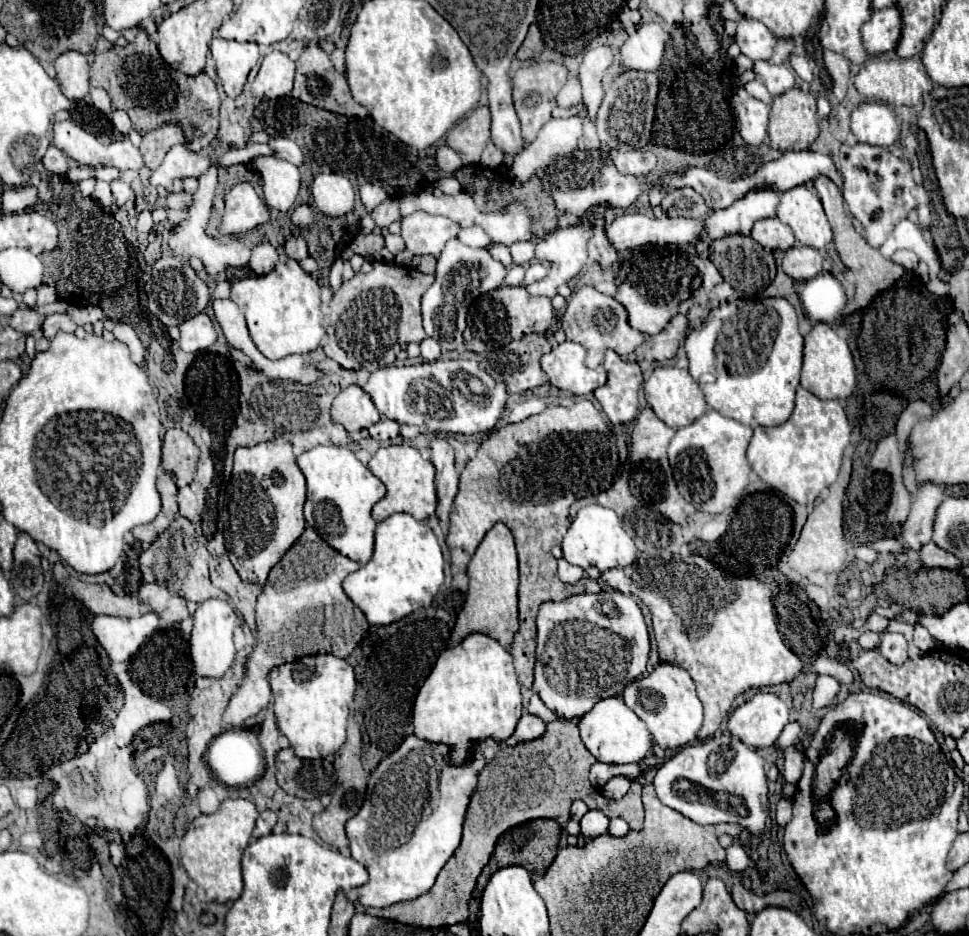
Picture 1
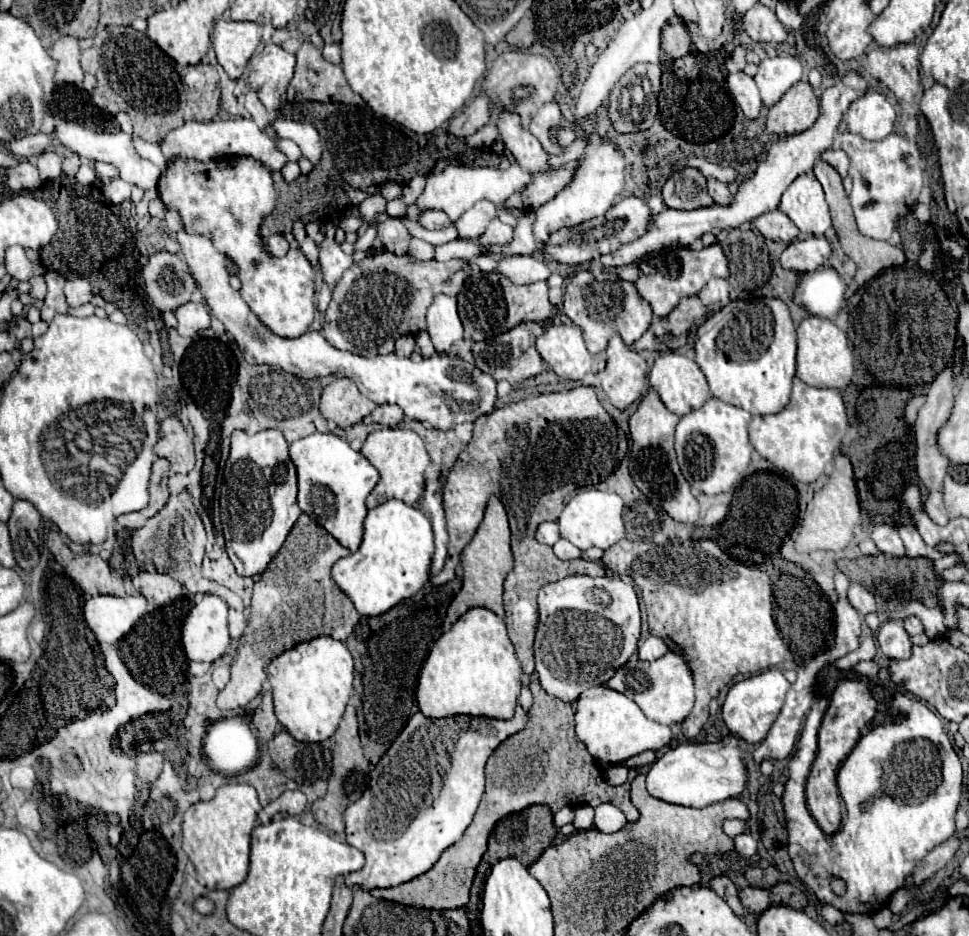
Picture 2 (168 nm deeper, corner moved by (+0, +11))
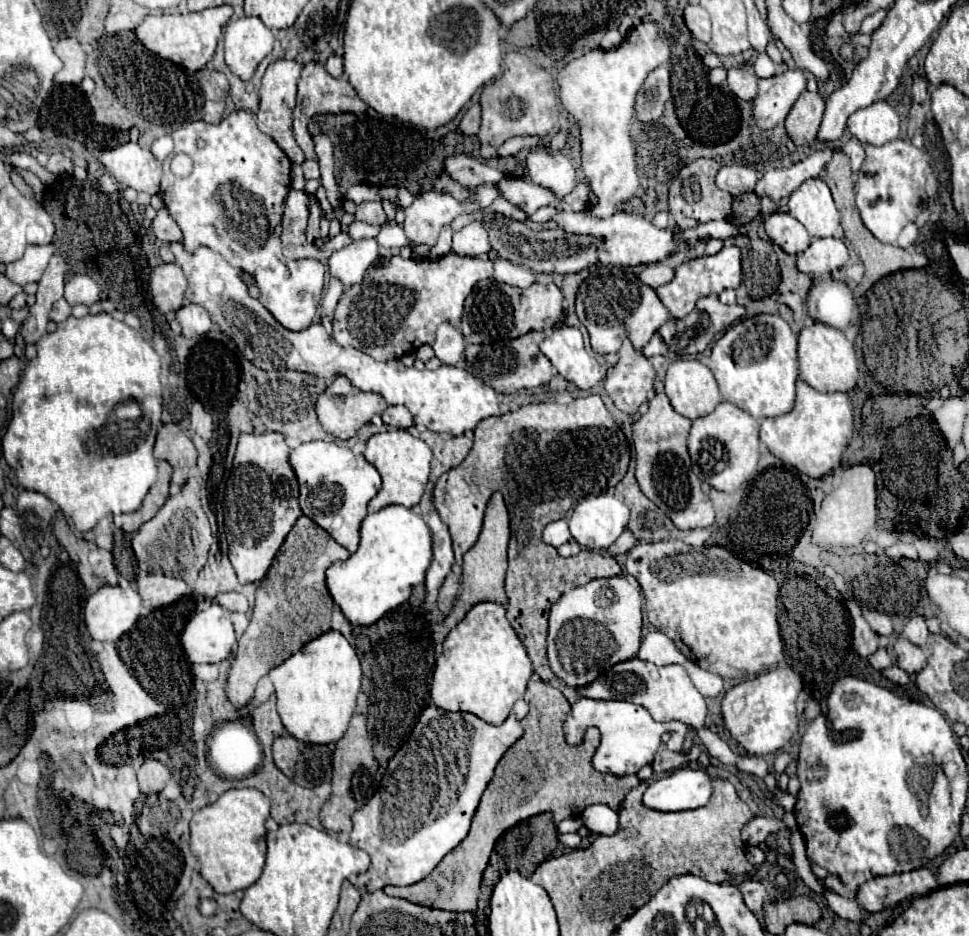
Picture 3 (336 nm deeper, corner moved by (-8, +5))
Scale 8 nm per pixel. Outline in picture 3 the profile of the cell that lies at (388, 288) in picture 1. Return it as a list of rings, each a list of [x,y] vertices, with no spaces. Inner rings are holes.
[[[448,253],[440,259],[402,259],[400,255],[394,255],[386,265],[370,267],[360,285],[352,285],[342,293],[332,319],[334,325],[332,337],[338,345],[354,347],[370,355],[374,361],[388,361],[388,359],[398,359],[406,353],[414,353],[420,345],[434,343],[434,333],[438,323],[450,321],[456,327],[460,327],[464,299],[470,295],[472,287],[478,281],[488,277],[492,277],[492,261],[486,257],[470,259],[470,257]]]

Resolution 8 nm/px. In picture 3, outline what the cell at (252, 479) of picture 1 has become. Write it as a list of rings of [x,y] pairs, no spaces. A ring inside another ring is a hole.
[[[280,433],[240,435],[234,469],[224,497],[224,527],[230,545],[230,561],[240,583],[264,579],[286,535],[292,531],[302,509],[298,505],[298,481],[290,465],[290,449]]]

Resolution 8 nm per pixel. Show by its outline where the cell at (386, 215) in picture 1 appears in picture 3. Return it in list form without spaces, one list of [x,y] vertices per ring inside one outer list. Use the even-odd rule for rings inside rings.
[[[362,203],[356,209],[356,219],[376,225],[376,223],[384,223],[386,221],[386,213],[382,209],[382,203]]]

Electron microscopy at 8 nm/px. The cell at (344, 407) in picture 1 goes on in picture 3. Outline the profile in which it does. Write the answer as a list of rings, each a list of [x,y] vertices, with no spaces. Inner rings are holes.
[[[336,377],[332,385],[326,387],[326,391],[318,397],[316,403],[316,413],[318,421],[326,431],[330,431],[336,439],[350,439],[358,433],[362,425],[366,425],[374,415],[382,415],[386,411],[386,401],[380,395],[374,393],[364,393],[358,387],[354,387],[346,377]]]

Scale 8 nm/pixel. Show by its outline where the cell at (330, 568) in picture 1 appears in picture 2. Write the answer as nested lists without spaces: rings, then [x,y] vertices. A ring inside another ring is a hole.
[[[306,513],[298,517],[282,549],[272,557],[266,571],[260,575],[262,581],[254,583],[252,613],[236,647],[230,681],[218,695],[218,707],[222,711],[240,709],[260,693],[262,681],[266,679],[264,667],[274,657],[278,657],[286,649],[292,649],[296,643],[322,635],[322,585],[324,581],[334,581],[331,576],[332,565],[348,553],[350,551],[346,547],[342,547],[324,527],[312,521]]]

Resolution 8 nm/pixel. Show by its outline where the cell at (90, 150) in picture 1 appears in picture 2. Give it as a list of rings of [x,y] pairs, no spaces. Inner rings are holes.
[[[60,121],[54,135],[58,137],[58,141],[68,147],[70,151],[78,153],[82,159],[90,159],[90,161],[104,161],[104,163],[110,163],[118,169],[118,177],[122,177],[124,181],[140,187],[140,189],[152,189],[156,187],[158,183],[158,177],[160,177],[160,169],[148,161],[148,159],[142,159],[138,155],[138,151],[134,149],[134,143],[132,143],[132,137],[118,131],[118,133],[96,133],[96,131],[90,131],[78,123],[70,123],[70,121]]]

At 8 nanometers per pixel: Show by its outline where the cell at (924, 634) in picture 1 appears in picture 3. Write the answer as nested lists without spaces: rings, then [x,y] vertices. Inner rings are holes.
[[[922,615],[912,617],[912,619],[908,621],[908,625],[904,627],[902,635],[904,635],[908,641],[912,641],[914,645],[918,645],[918,647],[924,645],[926,639],[928,639],[928,635],[930,635],[930,631],[928,631],[928,627],[926,627],[926,623],[924,623],[924,617],[922,617]]]

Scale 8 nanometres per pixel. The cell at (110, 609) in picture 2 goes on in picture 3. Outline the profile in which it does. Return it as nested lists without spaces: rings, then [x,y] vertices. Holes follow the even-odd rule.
[[[106,585],[102,587],[100,591],[92,593],[88,599],[86,599],[86,607],[84,607],[84,621],[86,621],[86,627],[88,627],[88,633],[92,635],[94,643],[116,643],[124,633],[132,631],[136,621],[140,617],[146,615],[146,609],[142,605],[142,599],[138,595],[138,591],[134,589],[122,589],[122,587],[112,587],[112,585]]]

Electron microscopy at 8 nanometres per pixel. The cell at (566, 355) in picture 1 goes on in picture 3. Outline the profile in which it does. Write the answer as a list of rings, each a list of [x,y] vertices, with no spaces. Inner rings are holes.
[[[562,325],[540,343],[540,351],[566,381],[580,389],[590,389],[604,379],[600,363],[586,353],[582,333],[576,327]]]

